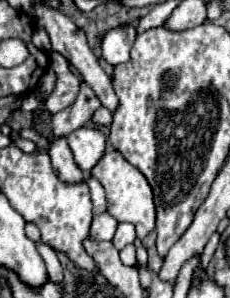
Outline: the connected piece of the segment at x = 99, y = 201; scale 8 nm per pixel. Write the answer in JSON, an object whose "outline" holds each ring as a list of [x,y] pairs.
{"outline":[[[89,179],[87,181],[87,185],[89,185],[89,191],[91,191],[91,203],[93,203],[93,213],[95,215],[99,215],[99,213],[103,213],[105,209],[107,209],[107,201],[105,201],[105,191],[103,191],[103,187],[101,187],[101,183],[97,181],[97,179]]]}

